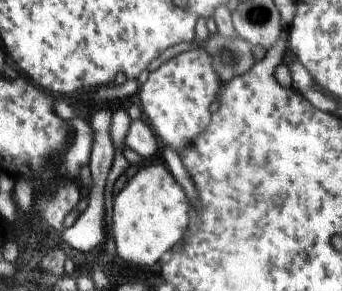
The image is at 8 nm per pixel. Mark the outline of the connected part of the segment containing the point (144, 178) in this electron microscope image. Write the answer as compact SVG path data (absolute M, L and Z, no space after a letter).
M145 164L117 194L113 208L112 234L117 255L139 266L152 266L161 256L184 240L189 228L191 204L171 172L163 164Z

